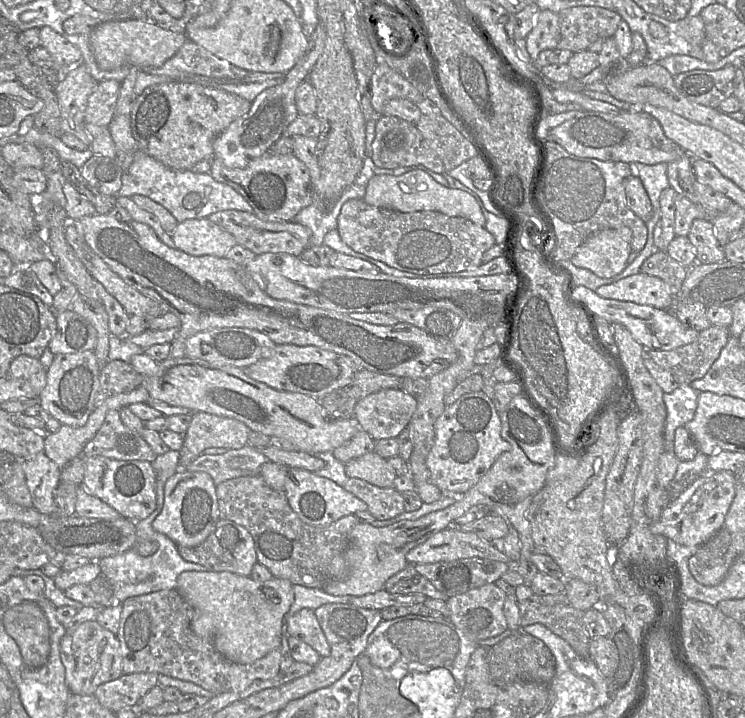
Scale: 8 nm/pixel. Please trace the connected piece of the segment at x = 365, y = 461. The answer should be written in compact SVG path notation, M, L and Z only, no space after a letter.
M375 451L364 454L345 463L345 472L349 478L363 479L382 488L391 488L397 477L387 459Z

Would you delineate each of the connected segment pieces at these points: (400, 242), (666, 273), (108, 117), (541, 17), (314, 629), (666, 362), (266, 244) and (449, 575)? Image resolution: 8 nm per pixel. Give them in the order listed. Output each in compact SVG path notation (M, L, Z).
M351 199L343 204L336 229L341 240L354 251L416 275L471 270L482 264L483 253L496 244L484 227L465 218L437 211L403 213L368 205L363 199Z
M656 251L640 268L640 272L662 279L669 287L673 297L677 296L688 269L674 260L667 252Z
M116 80L99 82L89 96L84 121L98 126L109 126L115 117L115 108L121 83Z
M540 10L535 18L534 27L525 39L532 62L538 58L541 51L556 49L560 40L558 13Z
M303 608L285 621L288 636L301 639L321 657L330 655L330 645L320 627L320 624L313 610Z
M710 325L690 344L669 351L644 350L643 360L650 358L667 370L677 385L690 385L706 375L729 338L729 328Z
M224 210L210 214L209 220L232 234L238 245L252 251L256 256L265 253L287 253L299 256L310 245L311 230L294 221L265 221L254 213Z
M481 558L413 565L418 574L427 578L447 598L495 583L511 569L506 563Z

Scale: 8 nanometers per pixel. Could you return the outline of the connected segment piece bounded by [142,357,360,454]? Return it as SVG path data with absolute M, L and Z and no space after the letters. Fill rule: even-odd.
M167 358L158 363L154 376L144 377L142 385L147 389L150 399L185 407L193 412L238 420L251 431L286 439L294 445L295 450L308 454L333 452L360 429L354 419L328 418L319 399L302 393L273 389L247 376L242 368L201 359Z

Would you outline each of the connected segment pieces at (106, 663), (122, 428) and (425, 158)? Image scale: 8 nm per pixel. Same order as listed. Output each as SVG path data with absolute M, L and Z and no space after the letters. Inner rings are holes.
M96 620L66 631L60 641L60 658L65 668L66 685L75 695L93 695L98 686L123 675L120 643L115 634L100 626Z
M115 409L107 412L101 427L85 445L81 456L146 462L153 462L157 457L140 434L123 424L120 411Z
M379 116L372 142L372 156L375 166L395 169L421 164L435 173L442 174L445 167L438 155L429 147L416 125L395 116Z

